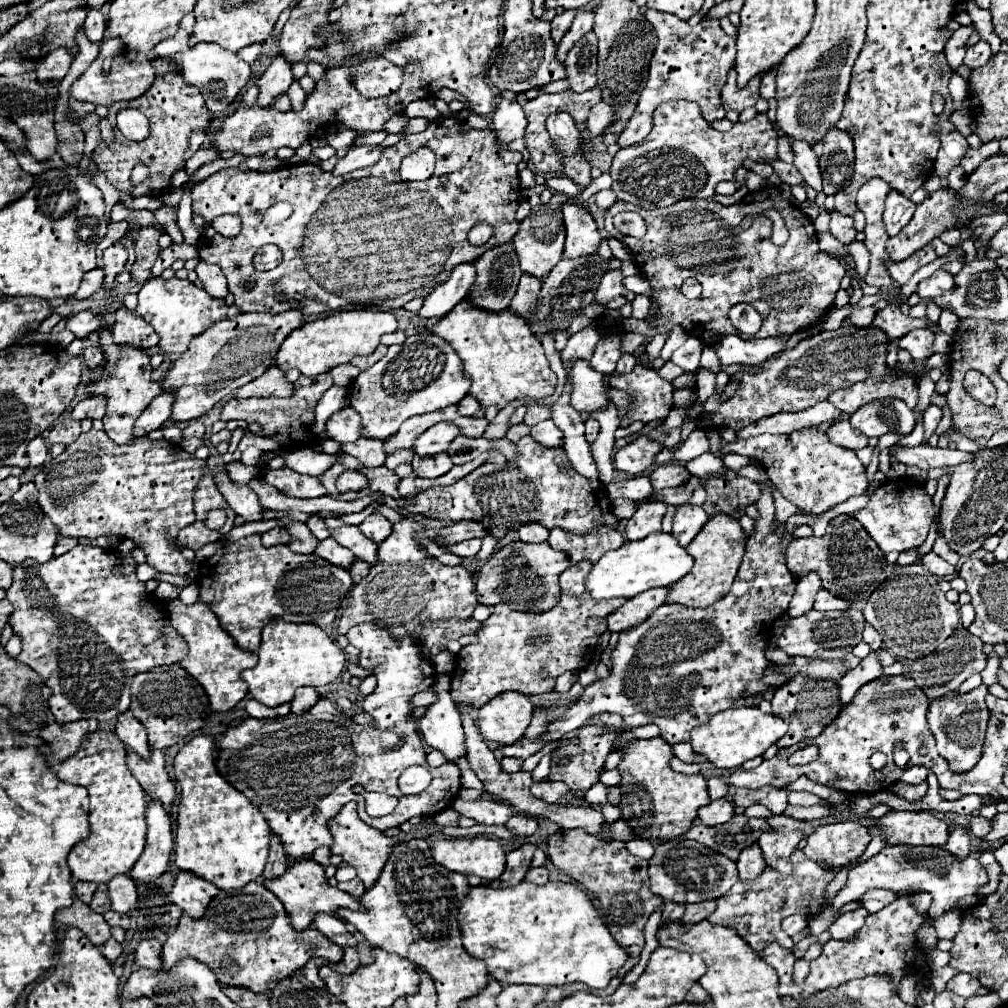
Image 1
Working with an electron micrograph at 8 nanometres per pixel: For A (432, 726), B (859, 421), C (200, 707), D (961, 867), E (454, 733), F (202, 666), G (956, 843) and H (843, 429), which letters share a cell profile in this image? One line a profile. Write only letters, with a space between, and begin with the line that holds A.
A E
B
C
D
F
G
H

